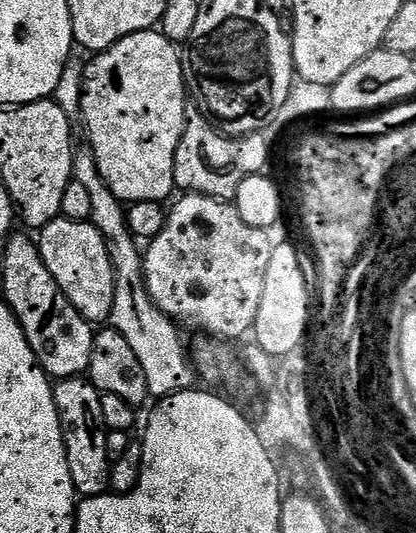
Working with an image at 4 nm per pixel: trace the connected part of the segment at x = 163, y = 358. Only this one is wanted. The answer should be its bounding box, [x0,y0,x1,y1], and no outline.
[73,140,199,400]

